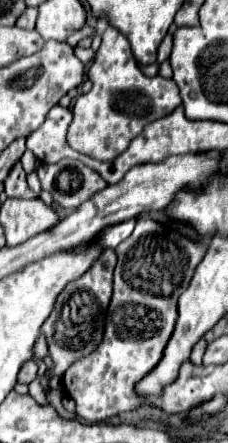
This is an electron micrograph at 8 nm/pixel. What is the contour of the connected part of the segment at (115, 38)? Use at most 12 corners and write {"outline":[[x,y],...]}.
{"outline":[[102,34],[68,144],[110,162],[148,120],[180,106],[178,86],[144,76],[130,42]]}

